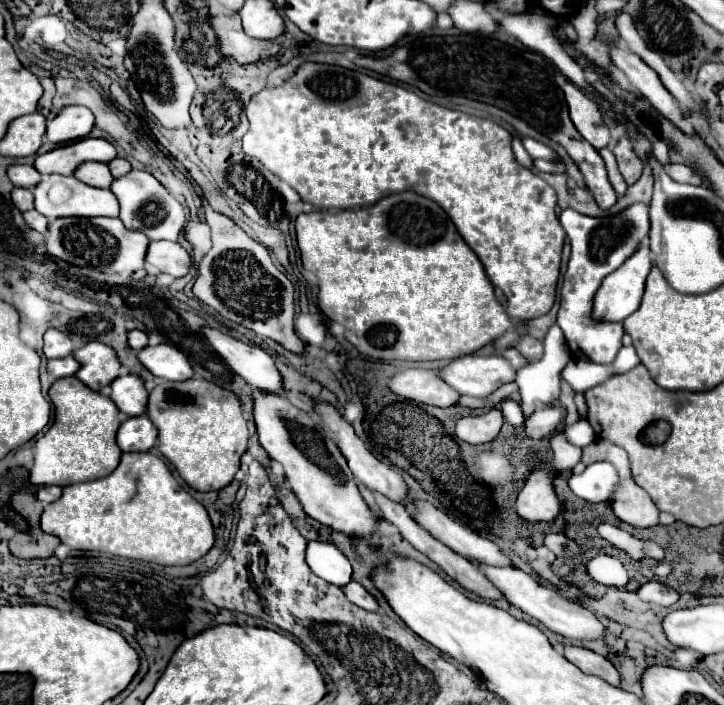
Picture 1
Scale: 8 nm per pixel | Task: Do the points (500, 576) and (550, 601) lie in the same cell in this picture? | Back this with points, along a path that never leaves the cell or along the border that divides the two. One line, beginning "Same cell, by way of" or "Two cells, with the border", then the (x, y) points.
Same cell, by way of (525, 589)

